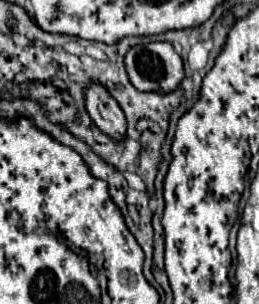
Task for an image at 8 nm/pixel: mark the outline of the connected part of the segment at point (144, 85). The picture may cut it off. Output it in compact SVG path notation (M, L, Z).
M170 42L132 46L124 56L130 82L142 92L172 92L184 78L182 58Z

